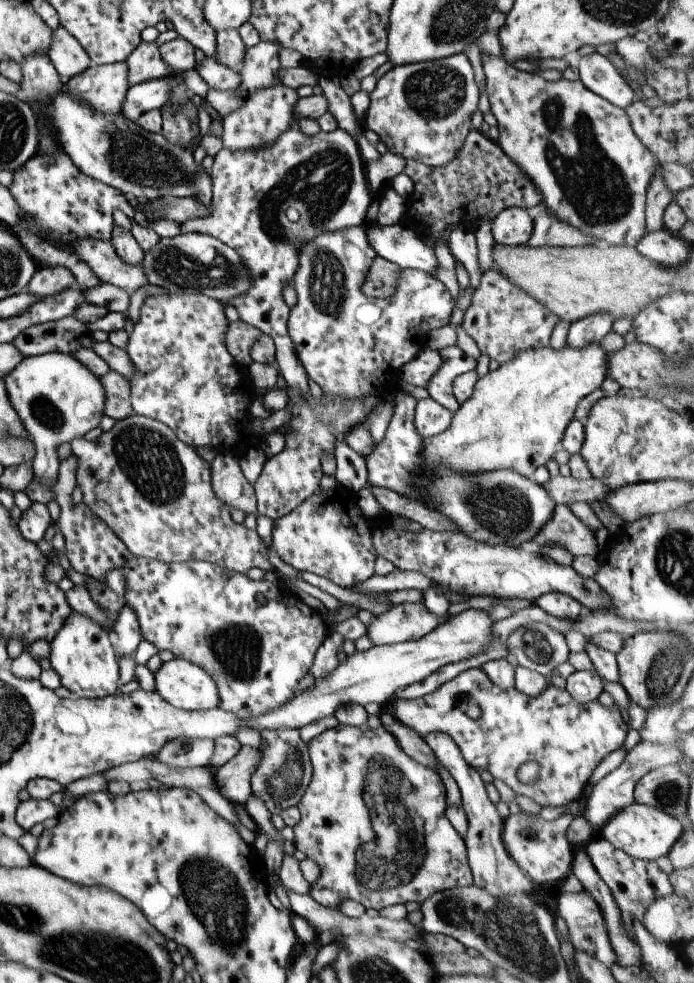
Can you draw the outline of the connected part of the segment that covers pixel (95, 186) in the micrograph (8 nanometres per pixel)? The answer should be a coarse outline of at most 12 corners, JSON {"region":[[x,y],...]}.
{"region":[[62,150],[14,171],[18,229],[56,249],[111,241],[120,190]]}

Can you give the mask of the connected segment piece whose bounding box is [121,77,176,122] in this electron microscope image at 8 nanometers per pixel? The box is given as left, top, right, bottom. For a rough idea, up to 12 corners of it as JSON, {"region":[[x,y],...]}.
{"region":[[172,77],[132,86],[121,112],[132,121],[162,109],[173,92]]}

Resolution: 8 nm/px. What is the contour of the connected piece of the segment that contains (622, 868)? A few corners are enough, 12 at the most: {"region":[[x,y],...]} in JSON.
{"region":[[598,836],[584,850],[632,937],[658,898],[673,894],[655,861]]}

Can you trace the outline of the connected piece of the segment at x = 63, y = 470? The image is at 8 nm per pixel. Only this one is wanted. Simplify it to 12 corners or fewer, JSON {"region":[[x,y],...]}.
{"region":[[77,457],[60,460],[55,500],[73,570],[104,581],[133,555],[83,502]]}

